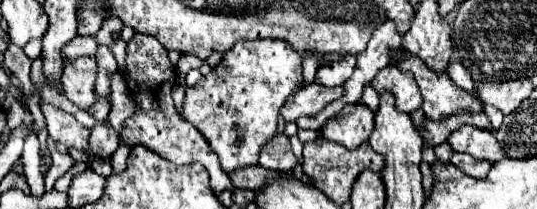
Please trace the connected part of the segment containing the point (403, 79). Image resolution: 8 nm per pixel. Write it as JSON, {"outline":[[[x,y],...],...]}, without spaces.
{"outline":[[[388,65],[386,69],[382,69],[378,77],[374,77],[372,87],[376,89],[378,95],[382,95],[384,91],[390,91],[396,99],[398,111],[410,113],[422,105],[422,97],[420,97],[414,77],[410,73],[402,73],[394,65]]]}

